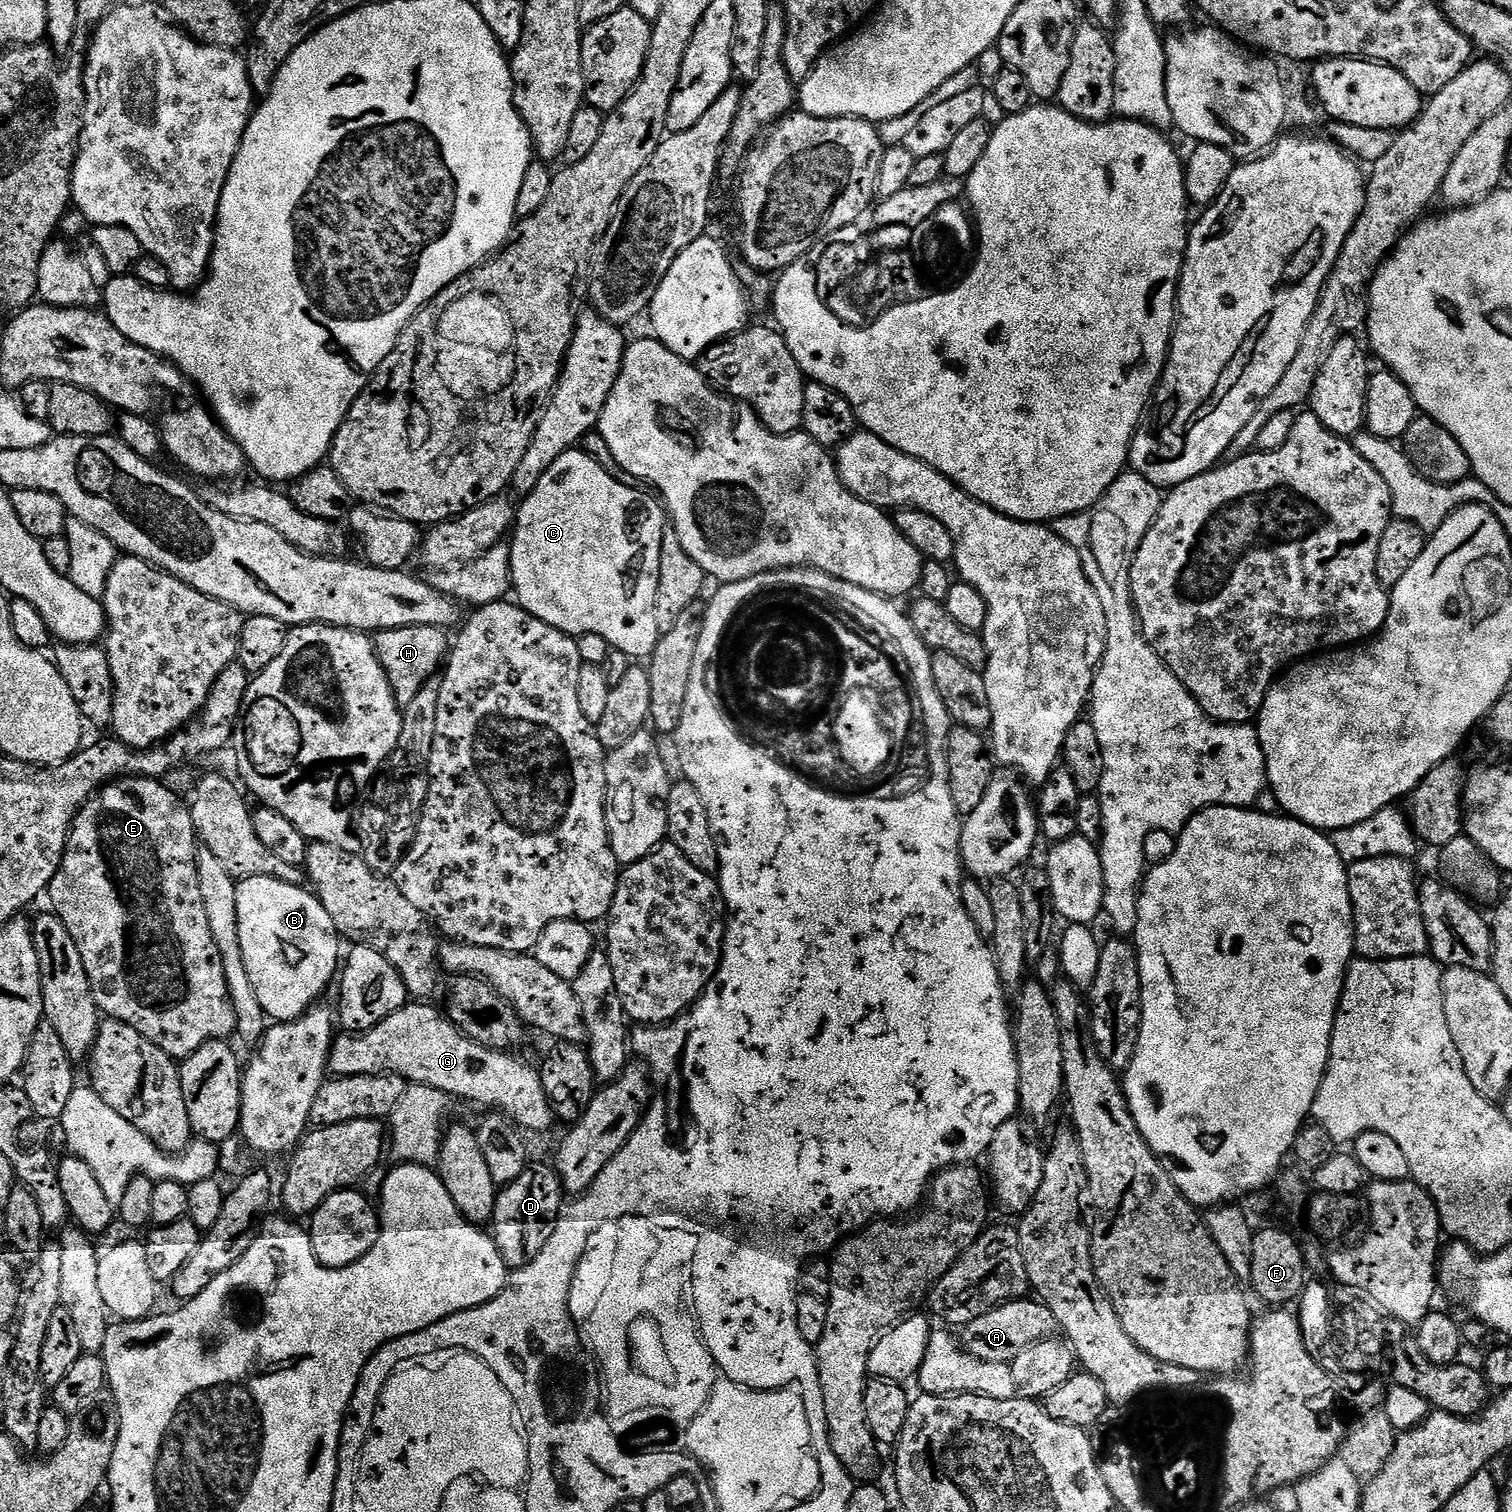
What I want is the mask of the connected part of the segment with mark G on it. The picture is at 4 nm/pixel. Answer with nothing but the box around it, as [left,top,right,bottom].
[328,1002,554,1132]

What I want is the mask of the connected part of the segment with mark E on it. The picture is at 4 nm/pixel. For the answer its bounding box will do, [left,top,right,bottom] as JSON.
[46,776,236,1062]

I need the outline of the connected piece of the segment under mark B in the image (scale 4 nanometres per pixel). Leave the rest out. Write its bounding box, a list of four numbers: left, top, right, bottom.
[236,878,342,1021]

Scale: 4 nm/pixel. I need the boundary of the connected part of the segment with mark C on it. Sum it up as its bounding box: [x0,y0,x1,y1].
[510,450,666,662]

